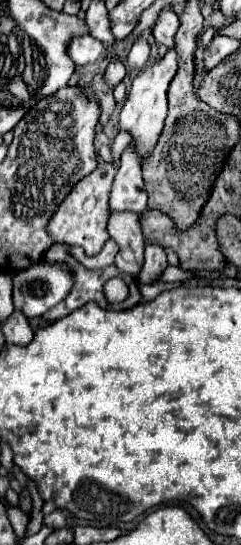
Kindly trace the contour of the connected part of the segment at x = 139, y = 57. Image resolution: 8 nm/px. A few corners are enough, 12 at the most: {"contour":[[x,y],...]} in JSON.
{"contour":[[153,29],[143,32],[130,49],[128,61],[132,67],[142,69],[150,55],[147,39]]}

